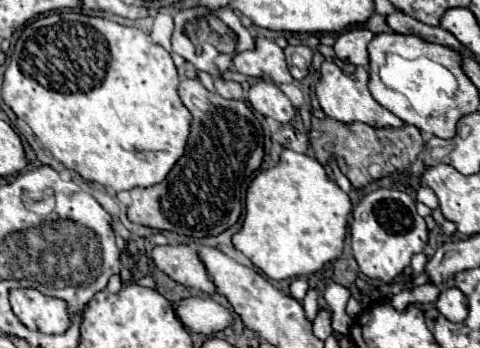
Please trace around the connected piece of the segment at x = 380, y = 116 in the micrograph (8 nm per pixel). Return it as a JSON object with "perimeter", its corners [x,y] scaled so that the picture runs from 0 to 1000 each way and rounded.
{"perimeter":[[[679,170],[667,193],[671,204],[671,227],[663,233],[658,244],[658,279],[667,290],[667,307],[671,319],[683,330],[683,336],[696,336],[713,353],[733,353],[733,348],[754,348],[754,353],[767,353],[783,371],[792,365],[838,365],[838,342],[829,342],[821,325],[813,325],[808,313],[800,313],[779,279],[775,267],[767,261],[767,204],[758,193],[742,193],[738,204],[738,221],[721,221],[700,187],[696,175]]]}

